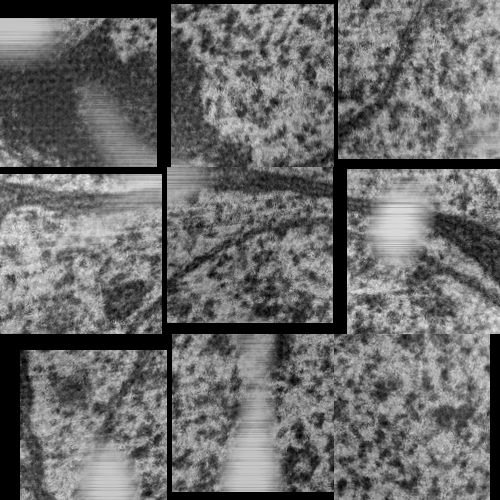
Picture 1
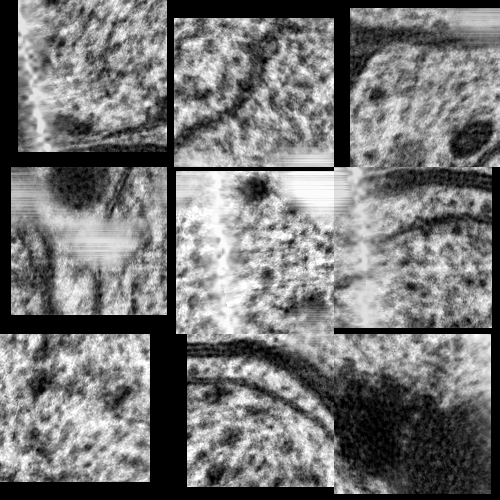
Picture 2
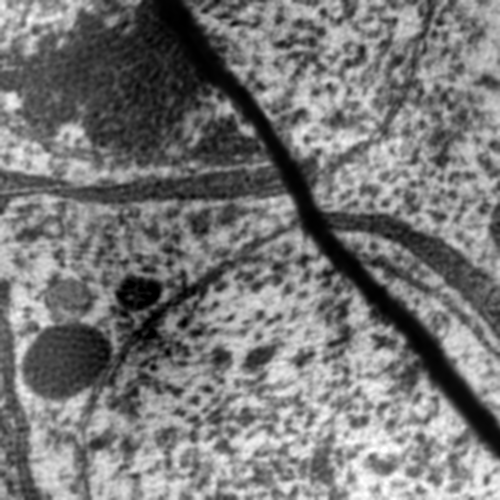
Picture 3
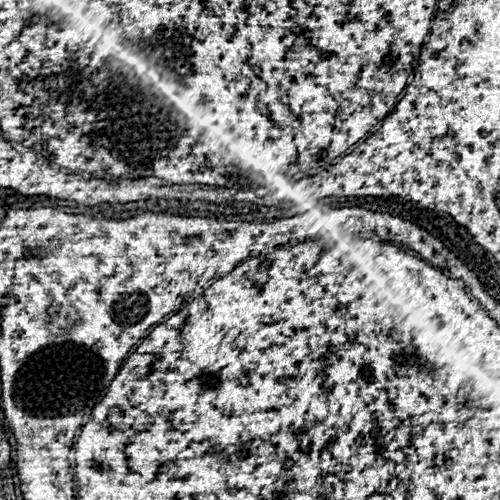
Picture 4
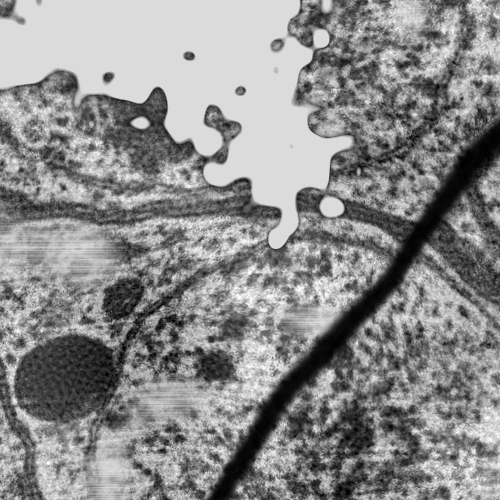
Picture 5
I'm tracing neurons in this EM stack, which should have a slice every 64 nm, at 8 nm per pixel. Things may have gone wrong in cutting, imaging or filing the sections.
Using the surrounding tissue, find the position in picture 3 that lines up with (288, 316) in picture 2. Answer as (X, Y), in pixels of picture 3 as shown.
(291, 478)

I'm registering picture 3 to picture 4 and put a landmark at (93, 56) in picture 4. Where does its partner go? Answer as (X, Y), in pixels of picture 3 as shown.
(105, 26)

